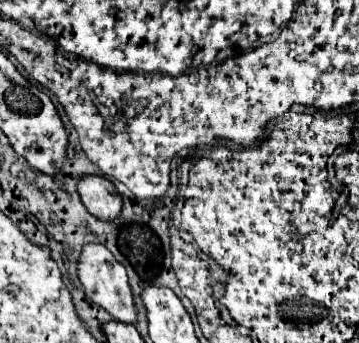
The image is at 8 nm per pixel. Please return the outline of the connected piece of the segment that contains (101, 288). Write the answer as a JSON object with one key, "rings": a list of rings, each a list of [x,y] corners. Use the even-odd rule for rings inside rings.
{"rings":[[[85,244],[83,252],[79,256],[79,266],[77,266],[79,280],[85,288],[87,298],[91,298],[95,304],[105,308],[113,320],[123,322],[123,324],[135,324],[137,322],[137,306],[133,300],[131,284],[125,272],[125,266],[115,260],[115,256],[103,246],[103,244]]]}

